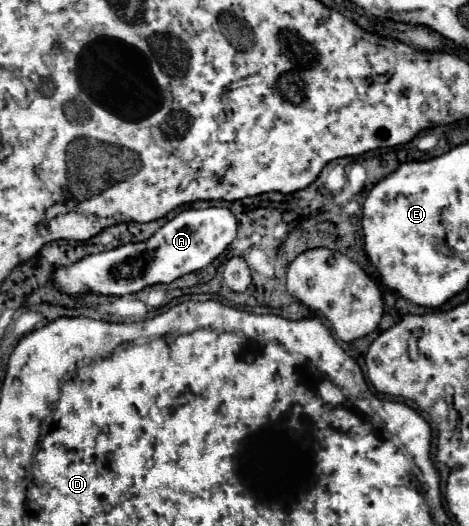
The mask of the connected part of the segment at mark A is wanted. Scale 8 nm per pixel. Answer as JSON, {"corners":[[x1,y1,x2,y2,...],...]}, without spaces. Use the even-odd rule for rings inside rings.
{"corners":[[224,206,210,208,186,208,180,210,170,222,154,232,152,238,138,244,124,244,108,252,90,254,72,266,54,270,52,284,70,296,80,296,84,292,106,294,106,296,126,296,136,294,152,284,170,284,172,280,196,272,208,266,216,256,220,256,226,246,236,238,238,220]]}

